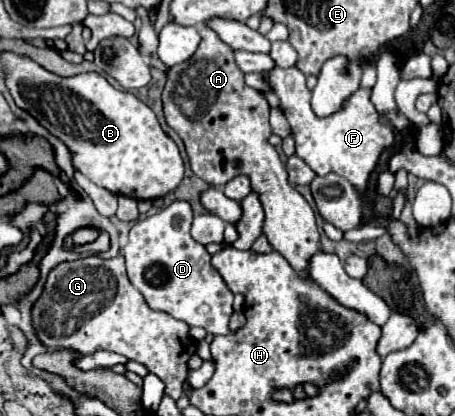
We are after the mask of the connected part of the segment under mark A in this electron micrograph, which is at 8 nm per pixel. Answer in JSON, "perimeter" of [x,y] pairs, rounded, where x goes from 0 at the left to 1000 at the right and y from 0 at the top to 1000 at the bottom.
{"perimeter":[[[433,58],[433,77],[442,87],[433,125],[367,168],[367,197],[354,226],[363,288],[402,337],[424,418],[455,442],[495,447],[525,418],[547,423],[552,452],[569,466],[582,505],[578,563],[662,663],[675,663],[679,615],[701,606],[701,553],[684,495],[631,438],[626,394],[587,341],[596,327],[591,250],[574,221],[538,202],[512,120],[486,106],[481,87],[451,58]]]}

